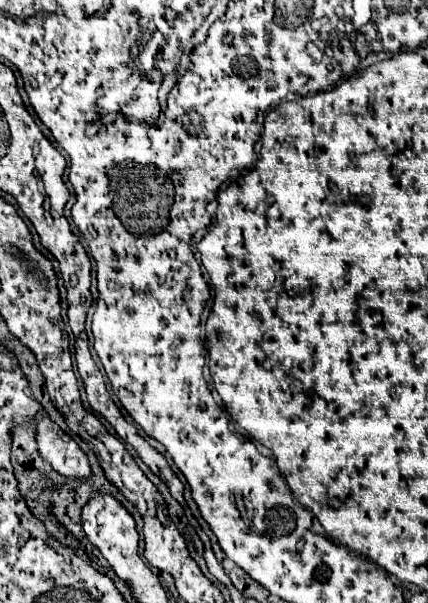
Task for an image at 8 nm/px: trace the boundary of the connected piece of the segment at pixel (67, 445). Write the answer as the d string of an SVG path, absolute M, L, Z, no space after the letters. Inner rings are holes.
M43 416L39 422L35 422L35 438L37 450L45 456L55 472L61 472L69 478L85 478L91 474L85 452L79 444L69 440L69 434L57 428L49 416Z

